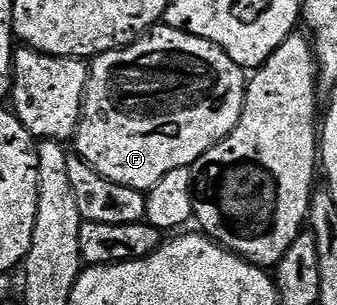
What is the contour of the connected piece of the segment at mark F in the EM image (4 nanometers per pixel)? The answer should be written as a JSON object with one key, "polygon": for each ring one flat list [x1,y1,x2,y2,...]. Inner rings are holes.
{"polygon":[[158,24,120,50,92,59,75,135,76,157,115,184,148,192,167,172,192,167,237,127,246,85,246,71,237,66,223,48,211,44,211,40]]}

